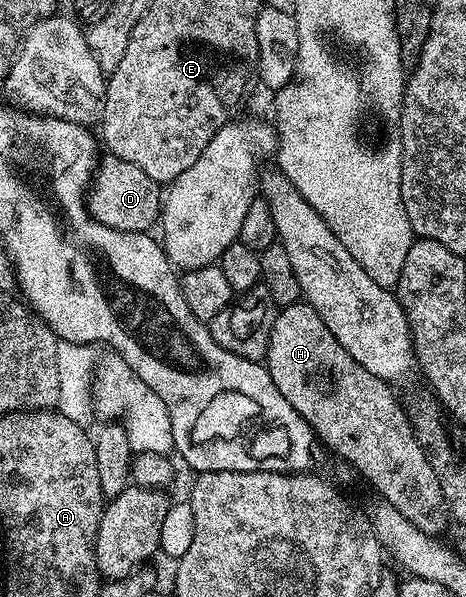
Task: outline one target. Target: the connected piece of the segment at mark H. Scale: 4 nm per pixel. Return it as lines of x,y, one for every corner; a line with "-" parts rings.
302,300
277,311
264,360
276,388
280,388
280,396
284,396
284,400
288,400
288,404
300,412
302,419
313,428
319,443
322,441
332,453
350,462
351,468
360,477
370,481
371,488
375,490
373,493
396,508
420,532
433,536
442,534
440,532
448,523
448,518
444,513
440,480
436,472
432,472
425,448
420,440
416,440
405,405
401,401
398,403
397,396
390,391
393,390
391,383
372,376
372,372
360,367
328,331
319,313

